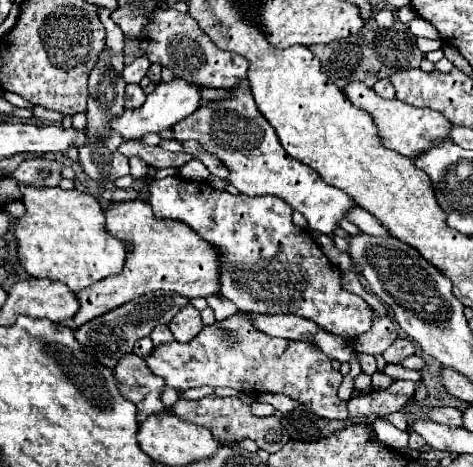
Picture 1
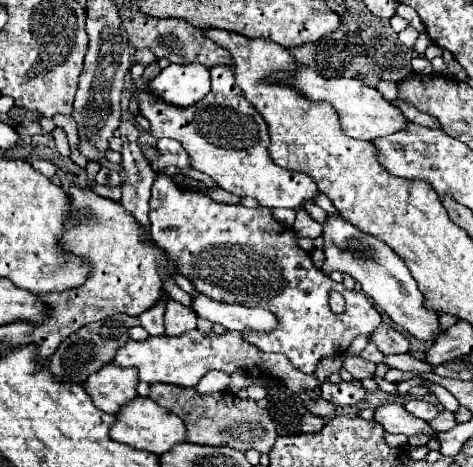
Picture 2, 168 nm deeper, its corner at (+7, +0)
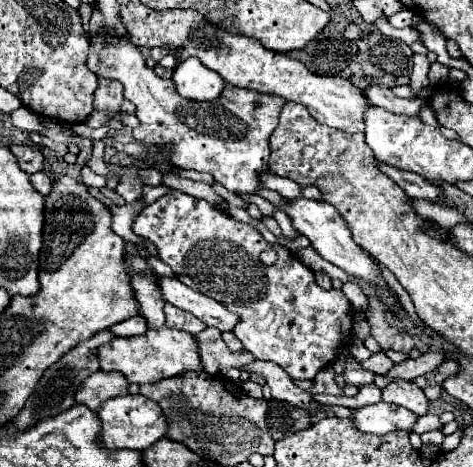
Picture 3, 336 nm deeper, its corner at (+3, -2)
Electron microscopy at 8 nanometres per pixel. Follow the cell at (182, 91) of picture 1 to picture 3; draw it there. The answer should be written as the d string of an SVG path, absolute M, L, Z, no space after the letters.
M187 58L173 70L173 84L183 98L205 102L215 100L223 92L225 80L221 80L217 72L201 64L201 60Z

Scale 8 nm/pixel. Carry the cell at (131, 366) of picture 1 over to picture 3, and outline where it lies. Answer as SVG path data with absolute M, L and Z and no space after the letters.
M99 370L97 374L89 376L81 390L75 396L75 402L87 404L93 412L101 410L101 404L115 398L115 396L125 396L129 388L129 382L121 372L103 372Z

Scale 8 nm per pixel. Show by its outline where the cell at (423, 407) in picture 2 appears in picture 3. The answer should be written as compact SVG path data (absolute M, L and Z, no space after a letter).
M391 382L385 390L383 390L383 402L387 404L395 404L395 406L403 406L407 410L411 410L417 416L425 416L429 410L429 400L423 394L423 390L415 384L415 382Z

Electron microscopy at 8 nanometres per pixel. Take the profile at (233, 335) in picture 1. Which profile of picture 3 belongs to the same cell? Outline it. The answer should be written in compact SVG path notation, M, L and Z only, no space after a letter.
M161 328L161 330L147 330L143 336L131 336L131 338L115 338L109 344L103 344L99 348L99 360L101 370L119 370L127 376L129 382L145 384L145 382L157 382L169 376L179 376L183 372L201 372L203 362L199 356L199 344L195 336L181 330Z

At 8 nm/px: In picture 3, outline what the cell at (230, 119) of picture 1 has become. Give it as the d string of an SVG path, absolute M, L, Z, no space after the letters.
M91 40L87 66L99 76L115 78L123 84L125 98L137 106L135 116L141 122L141 126L133 130L135 140L147 146L173 142L173 156L169 158L173 166L207 172L215 182L235 194L255 194L263 188L261 174L269 172L269 136L277 128L277 120L285 104L281 98L225 84L221 96L211 102L185 100L177 94L171 80L159 78L145 66L145 58L139 48L129 40L117 40L111 44Z

